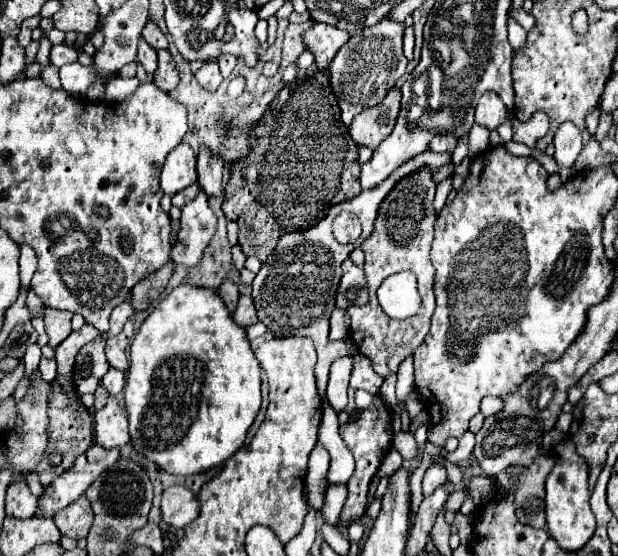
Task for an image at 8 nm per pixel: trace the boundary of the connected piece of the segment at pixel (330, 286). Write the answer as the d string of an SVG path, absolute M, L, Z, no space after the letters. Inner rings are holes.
M426 151L410 158L404 166L400 166L382 186L374 186L374 190L362 190L358 196L340 202L334 206L328 216L314 228L304 230L304 232L294 232L294 234L284 234L276 246L276 250L270 254L270 258L262 264L260 272L256 274L252 282L252 300L258 310L258 318L268 326L268 330L282 338L282 336L308 336L314 340L316 352L318 352L318 366L314 368L316 376L316 386L320 398L326 394L326 382L328 382L328 370L330 364L340 358L340 356L356 356L358 348L349 340L339 340L330 342L328 338L328 318L330 312L336 308L334 296L338 290L338 278L342 274L342 262L350 256L354 248L358 248L374 228L374 220L378 216L378 206L382 204L382 198L390 194L390 190L396 186L398 180L406 178L406 174L412 174L423 166L428 166L433 171L444 166L446 162L452 161L452 154L438 154ZM348 210L354 212L360 222L362 222L362 236L354 244L340 244L336 242L332 234L332 220L338 212Z

